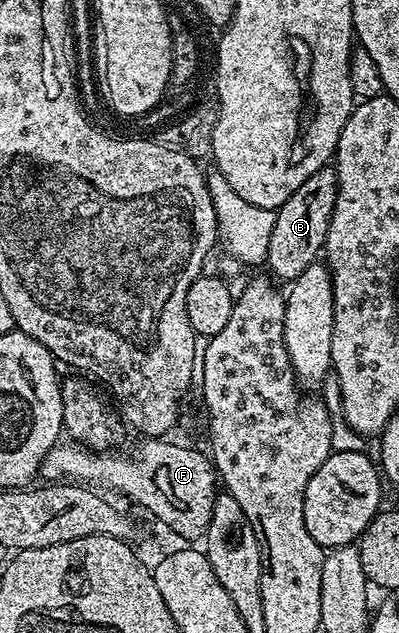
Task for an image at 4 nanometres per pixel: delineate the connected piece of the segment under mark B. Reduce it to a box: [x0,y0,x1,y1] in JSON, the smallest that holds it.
[265,166,338,280]

